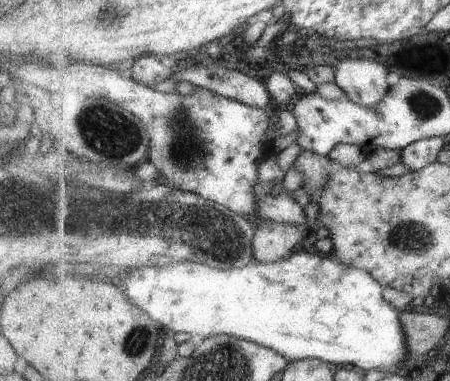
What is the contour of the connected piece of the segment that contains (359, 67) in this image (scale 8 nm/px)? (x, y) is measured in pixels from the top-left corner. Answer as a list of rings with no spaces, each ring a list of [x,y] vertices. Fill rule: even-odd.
[[[347,58],[340,62],[338,66],[335,66],[335,68],[336,83],[348,94],[348,99],[368,104],[372,108],[372,106],[378,106],[384,100],[384,96],[390,92],[391,86],[388,86],[388,82],[386,82],[389,72],[384,64],[364,60],[364,58]]]

